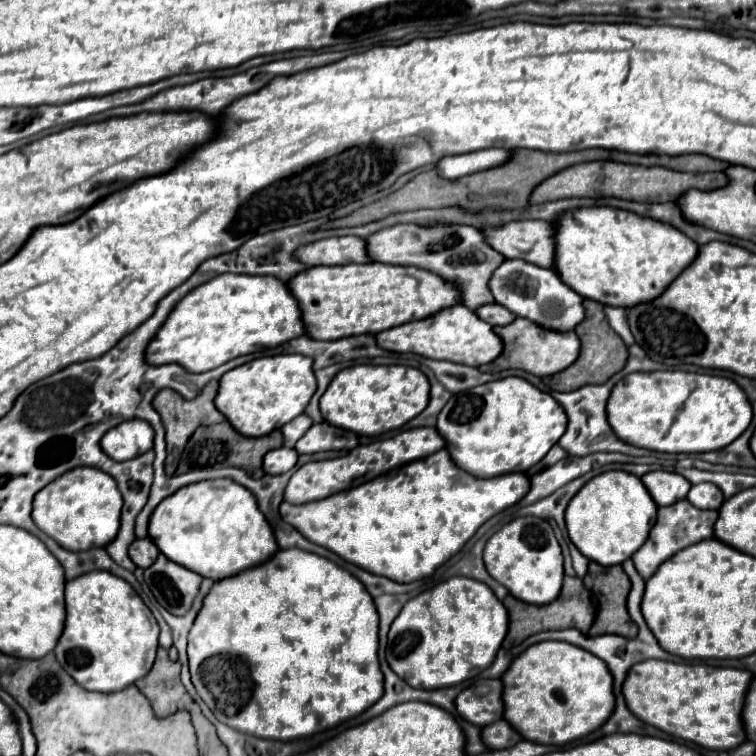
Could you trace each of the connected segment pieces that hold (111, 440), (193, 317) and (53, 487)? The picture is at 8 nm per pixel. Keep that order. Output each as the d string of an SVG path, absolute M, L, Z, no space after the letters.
M128 419L112 427L100 439L100 447L108 457L116 461L126 461L126 459L134 459L136 455L150 451L152 439L154 439L154 431L148 425L148 421Z
M224 273L188 293L146 349L150 365L178 363L190 373L210 371L234 357L274 349L304 335L302 311L288 283L272 275Z
M74 467L34 495L32 519L40 531L66 549L86 551L90 547L106 547L120 527L122 495L116 481L96 467Z

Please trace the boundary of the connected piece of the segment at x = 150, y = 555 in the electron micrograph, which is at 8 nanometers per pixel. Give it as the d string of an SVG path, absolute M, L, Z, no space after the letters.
M134 539L132 545L128 547L128 555L130 559L140 567L140 569L148 569L156 557L158 557L158 547L152 543L152 539Z

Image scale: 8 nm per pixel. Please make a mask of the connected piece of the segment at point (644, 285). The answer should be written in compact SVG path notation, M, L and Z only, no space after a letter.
M588 207L574 209L572 215L564 215L556 223L556 271L564 283L568 283L578 295L594 299L602 305L612 307L634 307L640 303L654 301L666 287L696 259L698 243L680 235L674 227L656 223L652 219L640 219L640 215L630 215L622 209L612 207Z

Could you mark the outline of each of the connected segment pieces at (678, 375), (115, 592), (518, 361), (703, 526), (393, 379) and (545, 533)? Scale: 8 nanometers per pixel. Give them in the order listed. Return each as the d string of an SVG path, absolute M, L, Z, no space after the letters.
M652 371L624 377L608 399L608 423L620 439L660 453L718 451L738 439L752 421L746 393L728 377L686 371Z
M90 571L66 583L66 621L54 655L84 689L112 693L152 669L158 633L154 615L124 579L108 571Z
M518 317L514 323L506 327L496 327L496 333L504 341L502 355L492 363L496 369L524 369L532 375L546 377L570 367L578 359L578 353L580 353L580 339L574 331L568 331L568 333L548 331L522 317Z
M686 499L672 503L668 507L658 507L658 519L646 539L646 543L632 555L632 561L636 565L636 571L642 575L642 579L648 579L664 559L670 559L676 551L682 551L684 547L690 547L692 543L710 539L714 535L712 527L716 523L718 511L704 511L694 505L690 505Z
M352 365L336 373L320 397L320 411L326 423L344 427L358 435L382 435L400 429L428 405L430 383L426 375L404 365Z
M518 517L500 527L484 547L484 563L488 573L502 583L516 599L532 605L552 603L562 589L564 569L562 551L552 527L540 517Z

